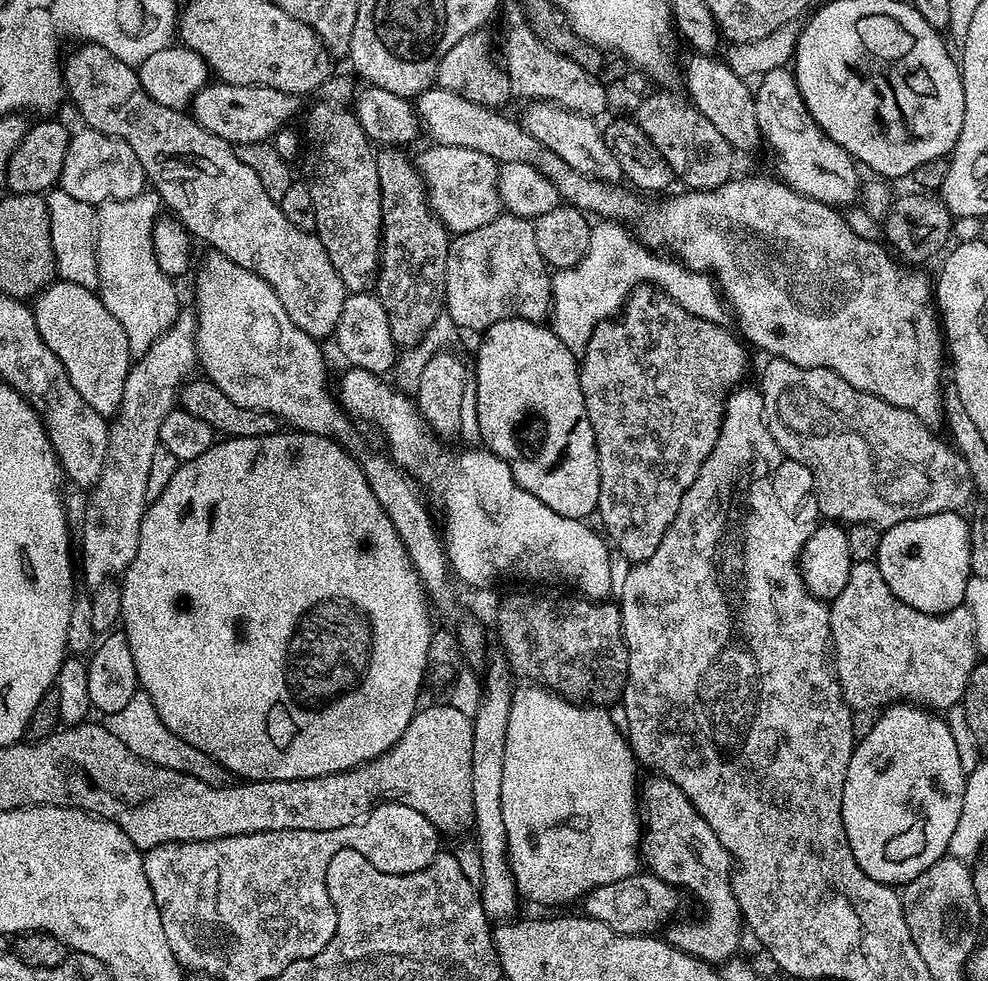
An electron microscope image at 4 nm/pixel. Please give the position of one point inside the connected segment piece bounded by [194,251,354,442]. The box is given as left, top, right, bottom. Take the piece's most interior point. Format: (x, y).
(248, 346)

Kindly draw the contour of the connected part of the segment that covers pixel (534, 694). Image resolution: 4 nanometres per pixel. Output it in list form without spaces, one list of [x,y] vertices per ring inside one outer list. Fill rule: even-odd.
[[[528,686],[532,688],[517,687],[512,694],[512,705],[509,712],[509,729],[506,730],[506,752],[505,765],[503,767],[502,777],[502,817],[503,825],[506,826],[506,838],[508,839],[508,860],[509,868],[513,874],[513,880],[516,883],[516,889],[519,895],[529,900],[532,904],[568,904],[571,900],[579,901],[581,898],[593,892],[598,886],[606,886],[610,882],[619,882],[624,880],[627,876],[637,875],[639,866],[642,864],[642,816],[636,813],[636,800],[638,804],[638,780],[636,784],[636,768],[638,769],[638,761],[632,754],[632,745],[628,743],[625,733],[616,729],[616,724],[612,721],[612,716],[607,707],[604,706],[585,706],[583,704],[573,704],[570,700],[563,700],[561,696],[557,696],[554,692],[549,692],[547,688],[539,686]]]

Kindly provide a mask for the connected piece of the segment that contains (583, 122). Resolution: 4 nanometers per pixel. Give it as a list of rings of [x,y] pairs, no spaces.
[[[548,100],[532,102],[522,115],[522,123],[538,142],[542,142],[554,154],[558,154],[566,166],[578,170],[578,174],[590,176],[594,180],[606,180],[616,182],[621,179],[620,167],[604,141],[604,133],[601,125],[593,117],[583,116],[577,112],[566,110],[557,104],[551,104]]]

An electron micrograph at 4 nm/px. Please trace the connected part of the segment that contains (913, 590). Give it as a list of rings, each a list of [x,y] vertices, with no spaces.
[[[939,512],[883,529],[876,555],[878,570],[886,578],[886,586],[906,606],[922,614],[942,616],[964,604],[964,595],[972,567],[970,566],[969,521],[960,512]]]

